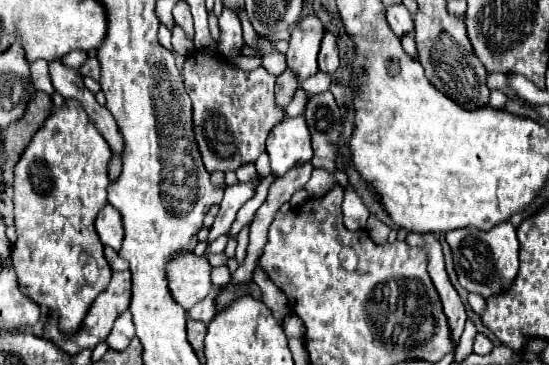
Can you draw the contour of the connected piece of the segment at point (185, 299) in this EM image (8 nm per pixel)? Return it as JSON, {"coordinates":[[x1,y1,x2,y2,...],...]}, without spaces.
{"coordinates":[[179,255,175,257,167,267,169,277,169,289,175,301,189,311,195,303,203,301,211,291,215,291,215,285,211,283,211,263,207,255]]}

